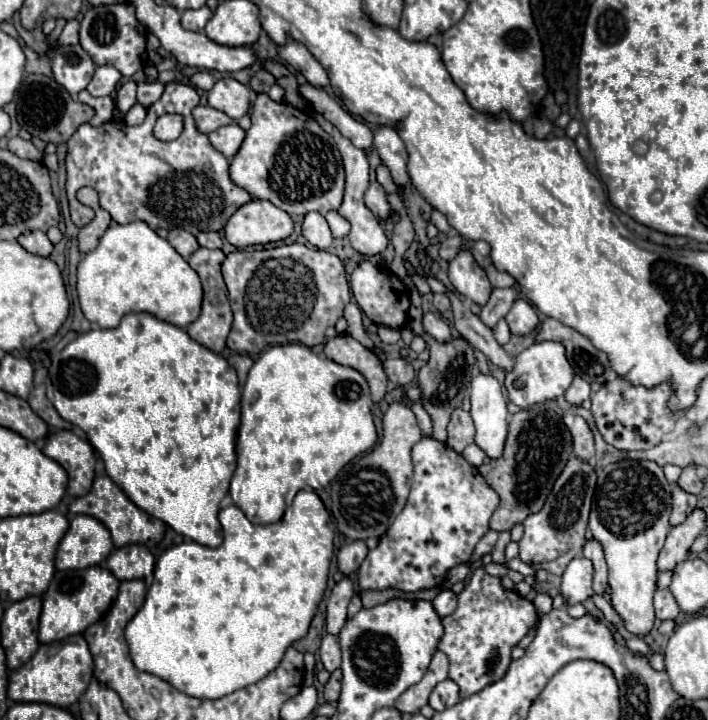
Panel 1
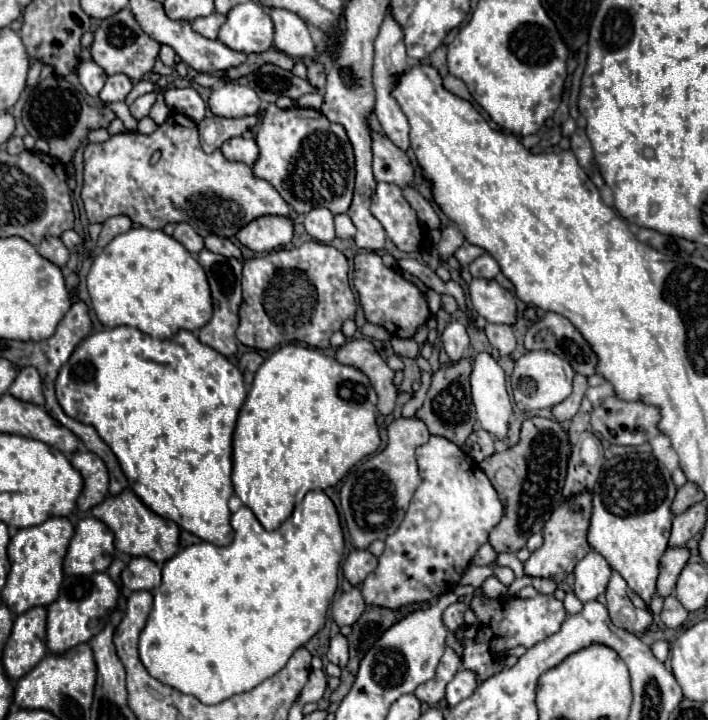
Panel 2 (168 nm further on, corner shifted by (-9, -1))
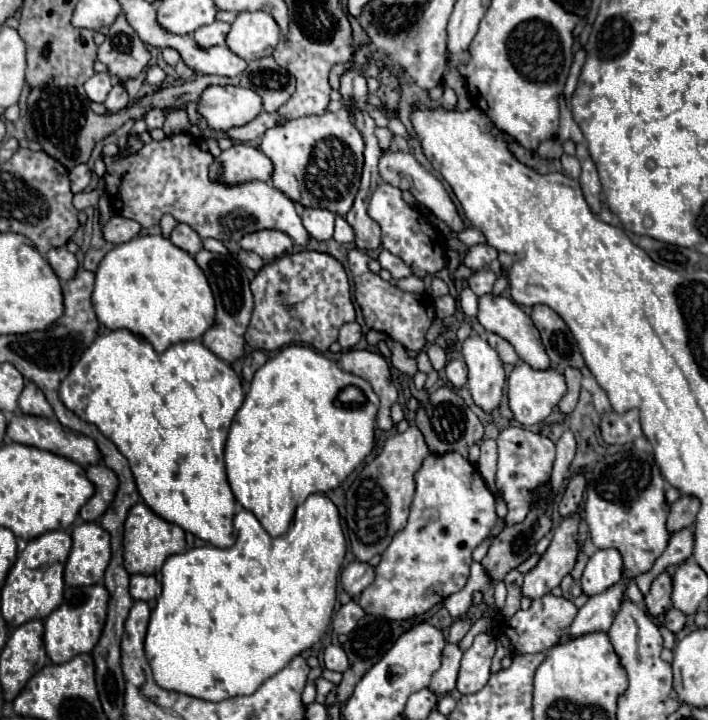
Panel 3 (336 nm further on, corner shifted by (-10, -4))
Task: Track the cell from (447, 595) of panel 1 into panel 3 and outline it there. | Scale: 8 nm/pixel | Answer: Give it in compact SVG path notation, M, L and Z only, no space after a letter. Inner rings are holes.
M456 619L450 627L450 635L448 635L448 643L460 643L462 637L468 633L470 629L470 623L464 621L464 619Z

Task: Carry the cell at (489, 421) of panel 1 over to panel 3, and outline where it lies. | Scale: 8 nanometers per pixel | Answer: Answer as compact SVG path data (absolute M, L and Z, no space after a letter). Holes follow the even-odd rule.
M470 335L462 343L462 357L468 365L468 389L476 405L494 411L502 399L506 373L498 353L480 335Z

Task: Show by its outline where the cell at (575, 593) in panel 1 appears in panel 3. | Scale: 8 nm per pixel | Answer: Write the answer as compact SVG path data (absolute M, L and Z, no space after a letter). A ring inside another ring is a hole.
M600 549L590 557L584 575L580 579L580 585L584 593L592 597L618 583L622 577L622 569L624 563L618 549Z

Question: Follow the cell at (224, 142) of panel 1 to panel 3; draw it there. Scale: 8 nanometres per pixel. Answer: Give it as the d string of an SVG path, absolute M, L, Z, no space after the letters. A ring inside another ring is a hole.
M238 143L224 149L218 159L210 165L210 179L216 183L248 183L248 181L270 181L272 161L256 147Z

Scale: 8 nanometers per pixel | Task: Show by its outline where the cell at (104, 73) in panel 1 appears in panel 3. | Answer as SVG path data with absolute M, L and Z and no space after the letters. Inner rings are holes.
M114 85L108 99L104 101L104 107L108 109L108 113L116 113L120 109L126 109L128 107L128 93L120 85Z

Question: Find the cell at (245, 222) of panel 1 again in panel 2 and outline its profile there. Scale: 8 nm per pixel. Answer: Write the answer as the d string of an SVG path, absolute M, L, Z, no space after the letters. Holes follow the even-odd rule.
M259 216L237 232L237 240L253 252L271 252L289 244L293 238L293 222L287 216Z

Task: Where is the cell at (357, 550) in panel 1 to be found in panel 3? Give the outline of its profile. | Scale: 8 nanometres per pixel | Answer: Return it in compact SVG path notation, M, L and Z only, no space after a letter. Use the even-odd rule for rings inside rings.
M352 561L342 569L340 575L342 587L344 591L356 599L372 581L374 581L374 569L370 563L360 563L360 561Z

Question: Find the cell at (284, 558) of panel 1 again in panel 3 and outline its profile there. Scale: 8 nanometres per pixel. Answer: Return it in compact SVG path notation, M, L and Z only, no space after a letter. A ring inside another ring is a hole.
M322 493L310 495L296 509L296 517L282 537L270 537L244 507L234 517L233 526L237 534L234 547L218 549L206 544L172 555L162 567L162 595L154 603L146 635L146 657L154 681L162 689L204 701L252 695L266 679L286 667L292 657L316 645L326 633L336 603L338 573L346 555L346 539L336 505Z

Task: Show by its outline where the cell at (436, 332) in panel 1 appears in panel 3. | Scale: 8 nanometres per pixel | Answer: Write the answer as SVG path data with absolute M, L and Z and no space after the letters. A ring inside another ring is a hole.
M454 357L452 361L448 361L448 365L446 365L446 379L448 379L448 383L454 389L460 389L460 387L466 385L466 375L468 375L466 363L460 357Z

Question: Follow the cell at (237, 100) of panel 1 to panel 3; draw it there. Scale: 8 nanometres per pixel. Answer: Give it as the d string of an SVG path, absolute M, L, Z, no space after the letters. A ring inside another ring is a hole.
M214 85L202 91L196 111L208 121L212 131L228 131L256 119L262 111L262 99L244 87Z

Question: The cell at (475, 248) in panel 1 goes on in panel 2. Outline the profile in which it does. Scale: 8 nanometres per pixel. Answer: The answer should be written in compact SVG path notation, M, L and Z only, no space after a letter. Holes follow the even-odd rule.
M481 254L477 260L473 260L473 264L469 264L469 272L473 278L495 278L499 274L499 264L491 254Z

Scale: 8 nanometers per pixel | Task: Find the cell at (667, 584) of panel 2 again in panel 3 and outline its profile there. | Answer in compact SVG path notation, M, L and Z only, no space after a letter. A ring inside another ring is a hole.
M664 571L664 573L660 573L660 575L654 579L654 583L652 583L652 587L650 587L650 591L648 591L646 599L644 599L644 601L646 601L646 609L648 609L648 613L650 613L652 617L664 615L664 613L672 607L670 593L672 593L672 579L670 579L670 575Z

